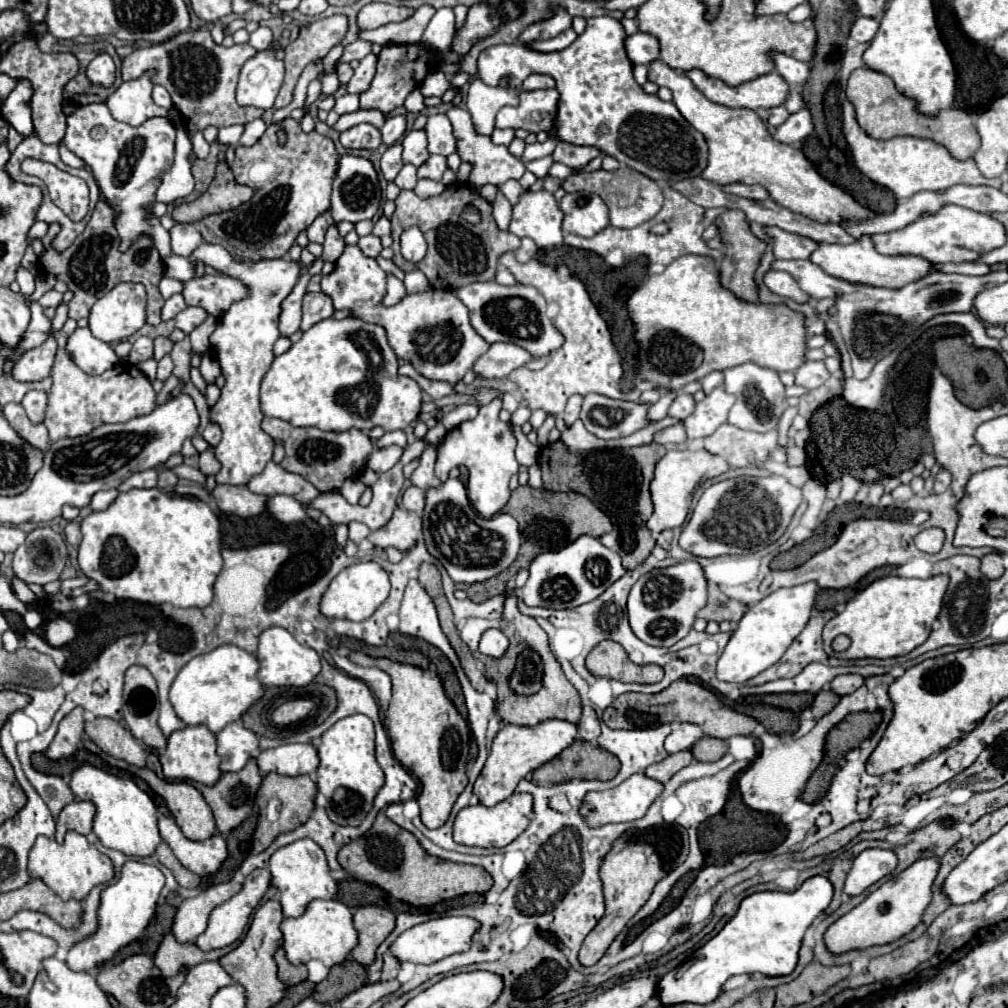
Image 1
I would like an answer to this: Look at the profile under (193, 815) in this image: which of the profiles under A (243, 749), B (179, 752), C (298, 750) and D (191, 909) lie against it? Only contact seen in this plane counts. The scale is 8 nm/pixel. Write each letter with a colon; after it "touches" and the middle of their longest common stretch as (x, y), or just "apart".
A: apart
B: touches (178, 780)
C: apart
D: apart

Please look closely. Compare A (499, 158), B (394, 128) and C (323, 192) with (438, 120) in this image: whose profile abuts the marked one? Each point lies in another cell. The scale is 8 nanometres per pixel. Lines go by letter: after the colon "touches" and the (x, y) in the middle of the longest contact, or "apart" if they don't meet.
A: touches (452, 131)
B: apart
C: apart

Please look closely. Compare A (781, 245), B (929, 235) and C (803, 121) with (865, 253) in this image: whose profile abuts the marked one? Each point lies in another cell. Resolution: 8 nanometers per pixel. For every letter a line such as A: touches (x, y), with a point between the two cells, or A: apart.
A: touches (813, 250)
B: touches (899, 255)
C: apart

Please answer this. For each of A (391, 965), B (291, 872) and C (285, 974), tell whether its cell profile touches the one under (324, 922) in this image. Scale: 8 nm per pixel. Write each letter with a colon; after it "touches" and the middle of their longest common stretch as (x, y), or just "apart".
A: apart
B: touches (308, 904)
C: touches (288, 958)

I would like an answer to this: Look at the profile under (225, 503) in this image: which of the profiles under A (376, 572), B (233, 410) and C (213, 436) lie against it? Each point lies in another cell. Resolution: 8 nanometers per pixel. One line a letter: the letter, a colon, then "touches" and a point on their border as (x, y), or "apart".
A: apart
B: touches (233, 485)
C: apart

